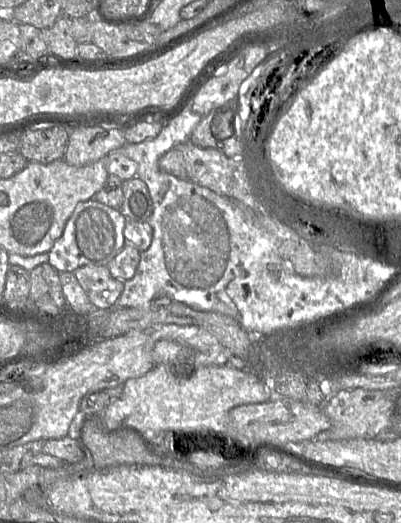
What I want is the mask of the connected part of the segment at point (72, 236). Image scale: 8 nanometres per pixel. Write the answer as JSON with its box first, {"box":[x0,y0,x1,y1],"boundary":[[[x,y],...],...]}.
{"box":[48,199,127,273],"boundary":[[[89,199],[77,204],[63,234],[48,252],[48,263],[59,273],[74,272],[84,266],[107,266],[125,247],[124,228],[127,219],[118,209]]]}

